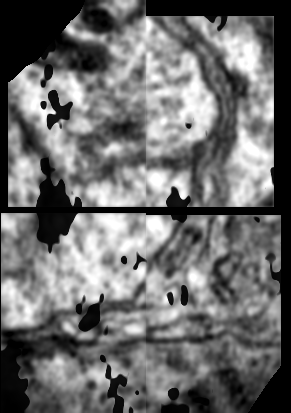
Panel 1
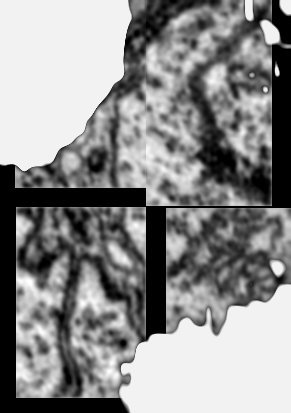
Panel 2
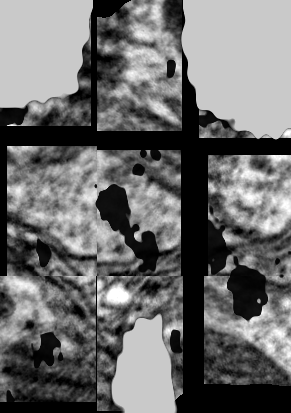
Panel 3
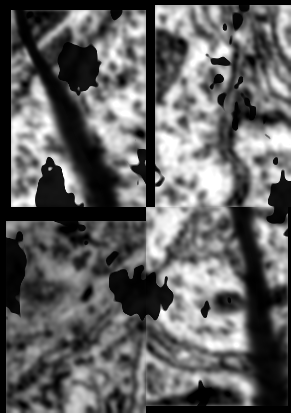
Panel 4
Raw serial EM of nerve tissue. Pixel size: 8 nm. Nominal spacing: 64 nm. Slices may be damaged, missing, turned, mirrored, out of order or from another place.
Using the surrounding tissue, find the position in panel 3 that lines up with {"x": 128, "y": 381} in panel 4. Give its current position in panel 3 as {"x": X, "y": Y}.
{"x": 99, "y": 271}

